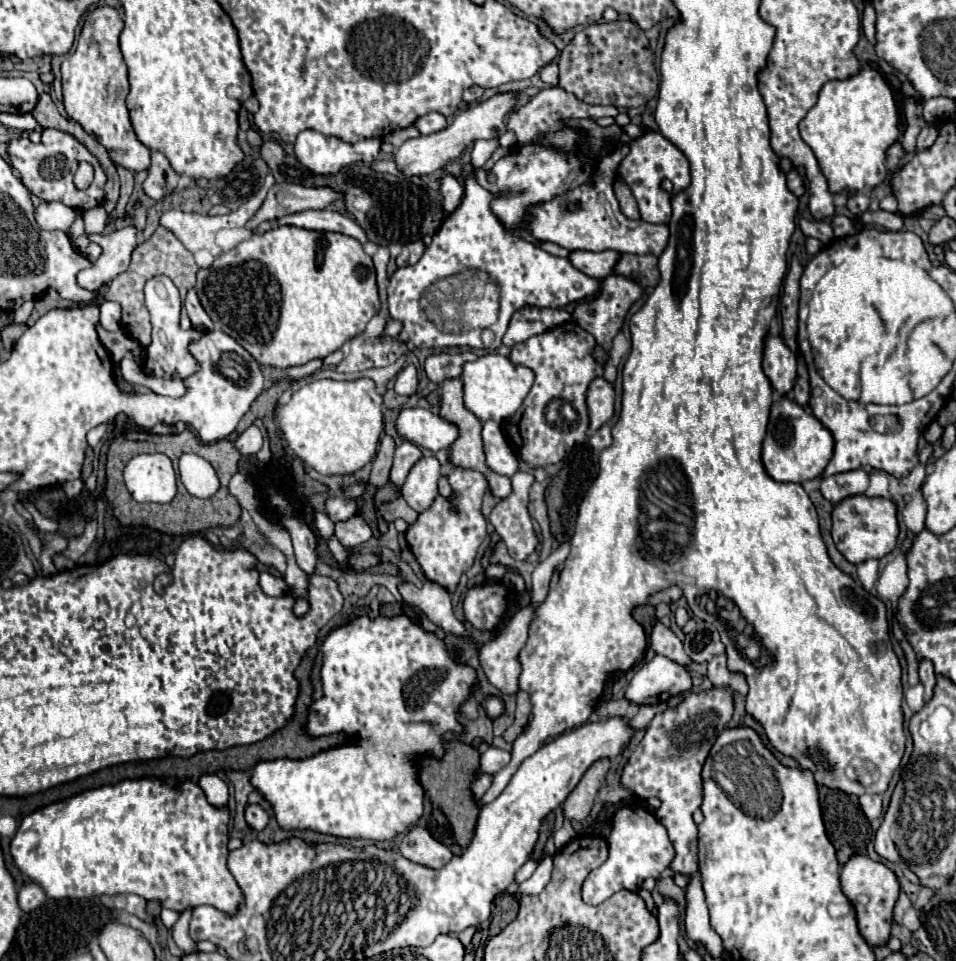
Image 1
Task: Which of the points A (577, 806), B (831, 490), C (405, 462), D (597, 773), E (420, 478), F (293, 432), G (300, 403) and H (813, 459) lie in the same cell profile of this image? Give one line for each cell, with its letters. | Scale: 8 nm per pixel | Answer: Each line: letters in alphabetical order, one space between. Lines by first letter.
A D
B
C
E
F G
H

